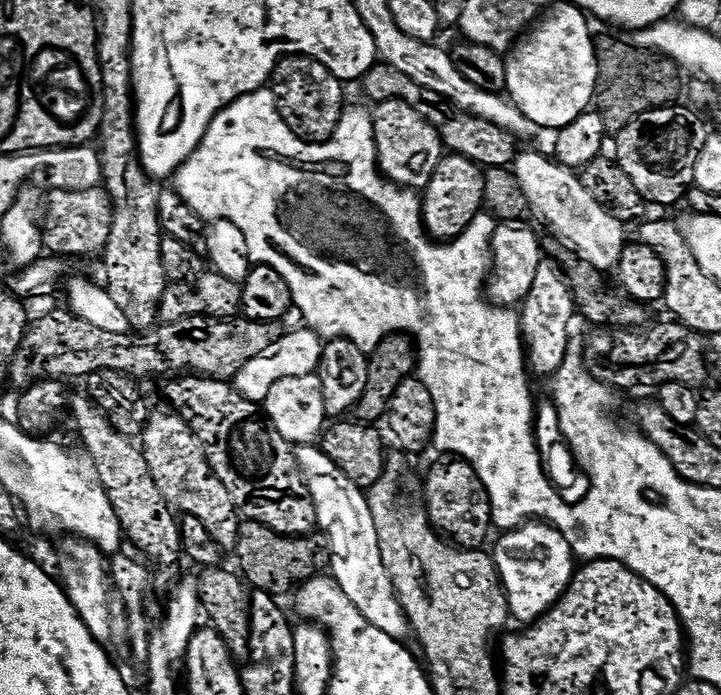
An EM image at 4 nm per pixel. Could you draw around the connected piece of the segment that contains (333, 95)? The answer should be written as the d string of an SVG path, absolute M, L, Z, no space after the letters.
M286 56L276 63L270 87L278 114L282 114L286 126L290 126L294 135L309 142L319 142L330 139L338 130L338 122L346 107L345 85L337 76L330 74L322 62L312 56Z

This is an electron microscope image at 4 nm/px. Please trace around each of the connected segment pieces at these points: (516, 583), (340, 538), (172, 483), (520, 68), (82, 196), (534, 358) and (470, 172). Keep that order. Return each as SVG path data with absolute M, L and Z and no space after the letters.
M525 522L518 528L507 529L501 536L504 537L490 555L508 599L508 611L513 621L521 620L521 625L531 626L559 602L572 581L572 547L557 528L543 522Z
M318 446L297 447L295 454L312 495L316 523L326 537L331 579L335 580L342 594L346 594L346 598L358 606L358 614L362 614L370 626L378 626L378 630L390 634L390 638L407 641L410 636L408 619L382 562L378 530L374 530L374 514L370 514L365 489L354 486L354 482L350 482L350 478L346 478L346 474L342 474L342 470L338 470Z
M170 410L153 411L141 435L140 444L158 490L173 511L197 518L222 550L233 549L240 528L239 512L226 486L213 473L204 448L188 424Z
M574 2L568 4L549 3L546 11L534 27L525 32L506 56L507 95L512 95L516 108L532 124L540 128L559 130L570 126L584 112L593 107L596 95L596 41L589 17Z
M103 187L78 190L49 191L42 208L42 231L44 247L53 256L73 258L72 256L96 256L103 253L112 229L112 197Z
M551 258L541 259L538 274L534 277L534 286L530 286L530 294L519 309L520 335L524 338L528 371L533 377L553 377L559 373L562 362L568 356L568 327L572 324L575 312L572 291L568 289L568 280L559 264Z
M451 154L445 155L434 170L434 178L422 190L420 215L424 218L424 231L437 242L447 242L461 236L474 222L474 218L485 207L484 203L485 169L470 158Z

